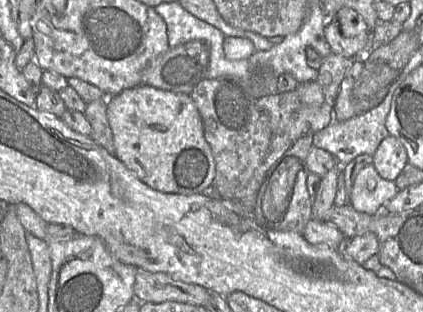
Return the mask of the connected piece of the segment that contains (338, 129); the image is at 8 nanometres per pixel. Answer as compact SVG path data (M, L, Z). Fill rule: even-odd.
M395 80L394 84L389 86L389 92L384 100L375 108L346 121L333 121L321 129L314 135L312 145L331 153L341 166L348 164L362 154L373 157L382 140L390 135L386 128L386 120L393 95L398 86L399 82Z

